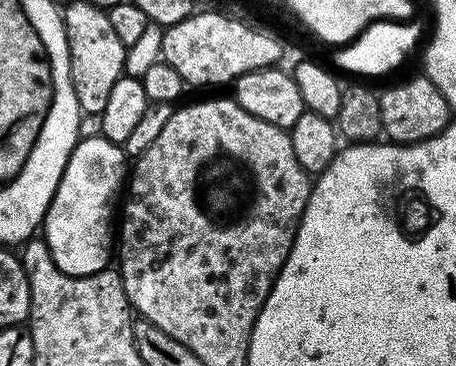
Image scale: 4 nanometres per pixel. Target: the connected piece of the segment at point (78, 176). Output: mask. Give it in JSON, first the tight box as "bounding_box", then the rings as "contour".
{"bounding_box":[45,135,125,275],"contour":[[[98,135],[88,139],[80,139],[76,143],[73,153],[67,162],[67,168],[63,170],[63,176],[59,182],[59,188],[47,206],[45,216],[45,242],[51,259],[66,275],[95,275],[98,271],[108,270],[107,258],[113,255],[113,237],[111,241],[111,202],[119,191],[119,186],[124,186],[123,159],[125,151],[120,144],[111,143],[110,140]]]}

